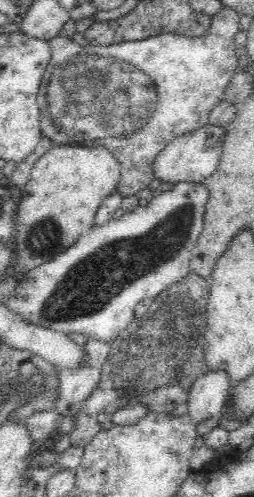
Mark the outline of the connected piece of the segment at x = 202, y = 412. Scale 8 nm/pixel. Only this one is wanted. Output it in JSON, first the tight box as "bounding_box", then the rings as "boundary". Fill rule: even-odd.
{"bounding_box":[187,369,232,424],"boundary":[[[224,369],[206,371],[196,378],[188,392],[187,413],[198,424],[207,418],[218,418],[229,400],[232,382]]]}

